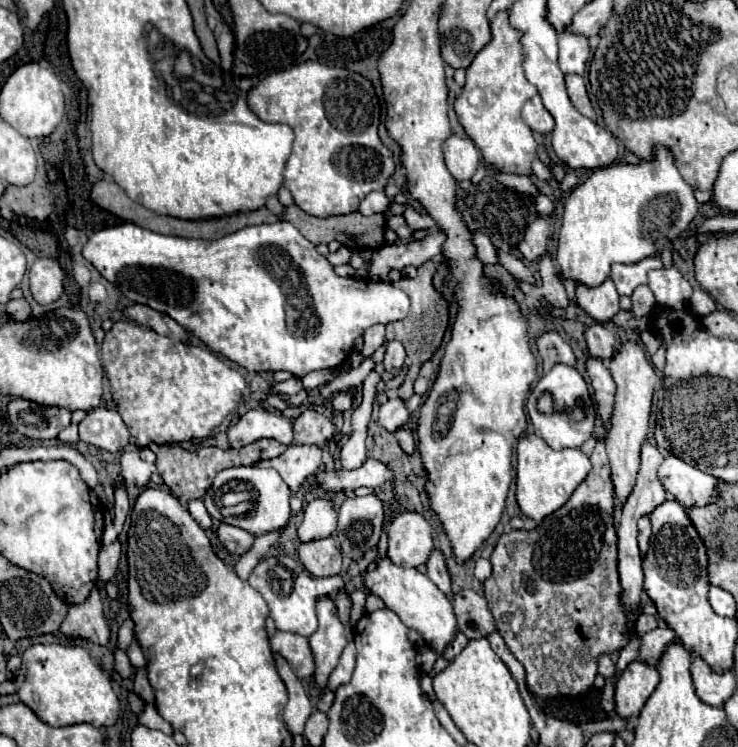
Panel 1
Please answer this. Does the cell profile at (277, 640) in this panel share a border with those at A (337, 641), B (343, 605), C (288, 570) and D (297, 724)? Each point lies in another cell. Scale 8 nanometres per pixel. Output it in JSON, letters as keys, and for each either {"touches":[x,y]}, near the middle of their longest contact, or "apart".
{"A":{"touches":[312,658]},"B":"apart","C":{"touches":[292,632]},"D":{"touches":[289,665]}}

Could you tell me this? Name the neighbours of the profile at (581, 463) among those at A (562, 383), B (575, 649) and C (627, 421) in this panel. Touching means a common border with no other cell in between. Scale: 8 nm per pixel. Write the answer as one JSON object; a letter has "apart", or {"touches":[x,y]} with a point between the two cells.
{"A":{"touches":[550,446]},"B":{"touches":[572,493]},"C":"apart"}

